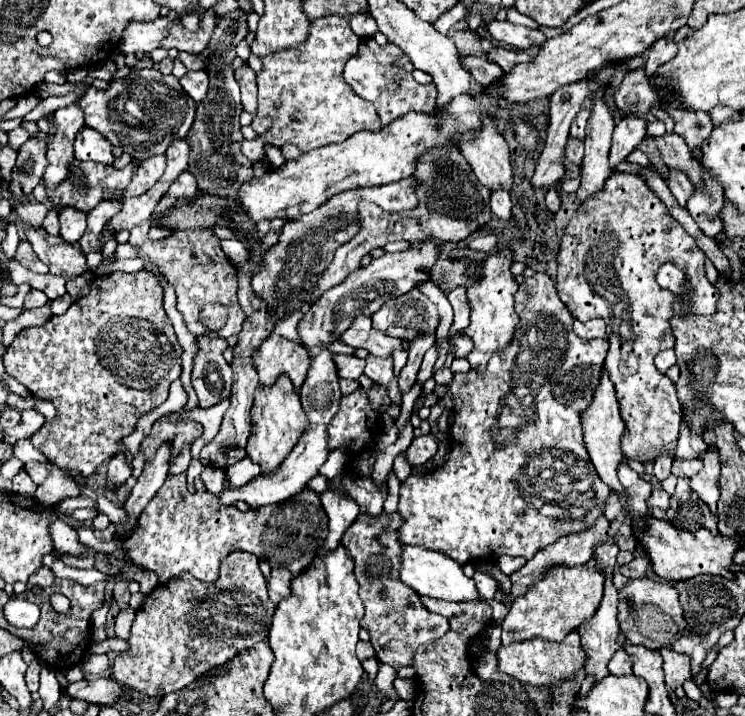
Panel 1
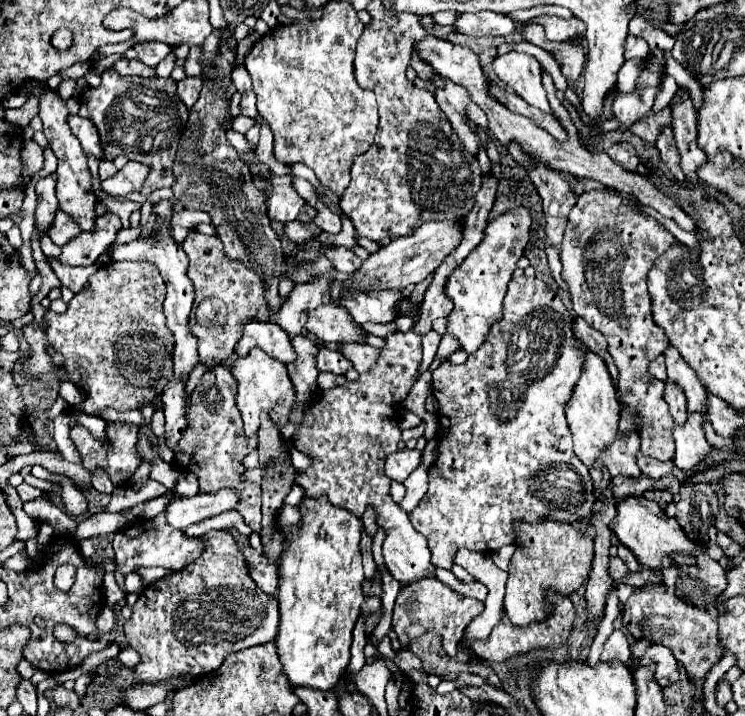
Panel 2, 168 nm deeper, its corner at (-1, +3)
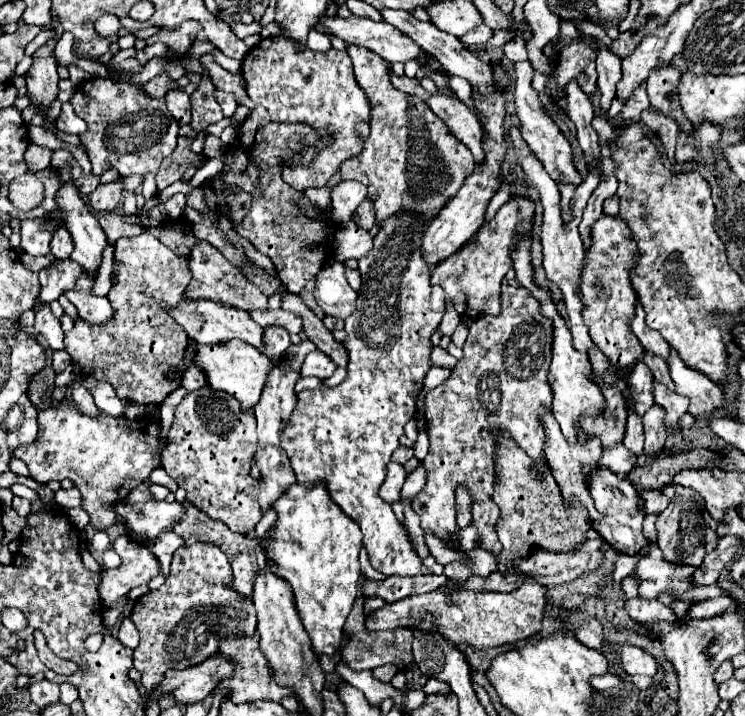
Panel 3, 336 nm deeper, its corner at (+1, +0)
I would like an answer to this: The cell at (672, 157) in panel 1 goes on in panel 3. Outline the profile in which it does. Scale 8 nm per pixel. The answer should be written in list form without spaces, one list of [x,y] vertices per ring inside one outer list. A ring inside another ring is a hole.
[[[642,82],[634,92],[632,92],[632,96],[624,102],[624,108],[622,108],[622,112],[620,112],[620,118],[624,120],[624,122],[636,122],[638,118],[640,118],[640,112],[644,110],[644,108],[648,108],[650,106],[650,100],[648,100],[648,96],[646,96],[646,82]]]

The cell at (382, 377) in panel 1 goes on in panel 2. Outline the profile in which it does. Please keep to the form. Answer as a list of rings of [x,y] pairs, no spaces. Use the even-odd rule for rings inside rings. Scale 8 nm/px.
[[[344,345],[344,357],[348,357],[358,373],[366,373],[380,357],[380,349],[370,345]]]

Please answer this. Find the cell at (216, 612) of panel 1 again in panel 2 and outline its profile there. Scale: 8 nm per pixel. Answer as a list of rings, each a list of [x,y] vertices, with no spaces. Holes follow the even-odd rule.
[[[218,529],[204,533],[202,539],[206,549],[200,559],[186,565],[184,571],[170,573],[154,581],[154,585],[150,583],[148,587],[144,587],[134,605],[134,615],[124,623],[126,639],[130,647],[140,655],[140,663],[132,671],[134,677],[142,683],[158,683],[178,677],[196,679],[218,669],[228,655],[276,639],[278,601],[276,597],[260,591],[254,583],[254,579],[250,577],[248,561],[240,551],[234,535],[230,531]]]

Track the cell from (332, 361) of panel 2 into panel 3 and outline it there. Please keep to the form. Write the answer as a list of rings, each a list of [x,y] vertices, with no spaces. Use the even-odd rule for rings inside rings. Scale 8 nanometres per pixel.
[[[314,350],[306,356],[302,364],[302,376],[316,376],[316,378],[330,378],[332,372],[336,370],[336,364],[322,352]]]

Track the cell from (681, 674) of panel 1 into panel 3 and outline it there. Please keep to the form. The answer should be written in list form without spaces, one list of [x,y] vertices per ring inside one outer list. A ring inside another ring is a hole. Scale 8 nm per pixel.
[[[628,642],[622,644],[620,650],[620,660],[622,660],[622,668],[626,670],[626,674],[646,674],[646,676],[654,676],[656,674],[656,660],[644,652],[638,646],[632,646]]]

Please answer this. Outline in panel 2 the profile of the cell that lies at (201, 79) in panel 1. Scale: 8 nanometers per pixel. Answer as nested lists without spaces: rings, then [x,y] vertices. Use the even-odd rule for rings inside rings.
[[[184,77],[182,81],[178,81],[178,97],[192,107],[196,103],[196,97],[200,97],[200,87],[202,87],[200,77]]]

